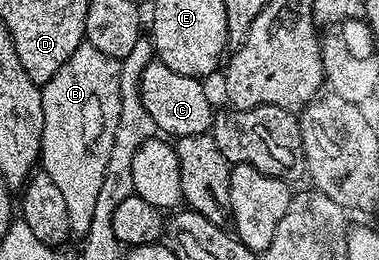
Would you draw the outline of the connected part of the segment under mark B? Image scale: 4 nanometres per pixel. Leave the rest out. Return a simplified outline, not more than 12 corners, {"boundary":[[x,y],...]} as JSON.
{"boundary":[[84,43],[41,86],[41,169],[87,233],[121,115],[120,58]]}

